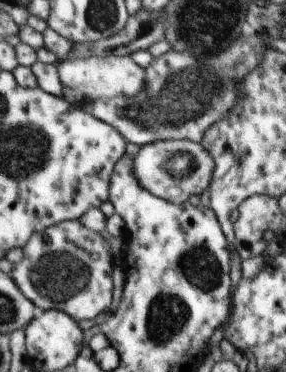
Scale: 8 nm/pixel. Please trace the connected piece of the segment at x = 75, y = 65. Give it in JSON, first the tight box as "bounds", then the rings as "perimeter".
{"bounds":[58,55,146,99],"perimeter":[[[110,55],[107,57],[78,57],[62,60],[58,64],[58,72],[62,87],[70,87],[85,94],[88,99],[100,97],[135,97],[146,86],[146,69],[138,66],[130,55],[123,57]]]}

